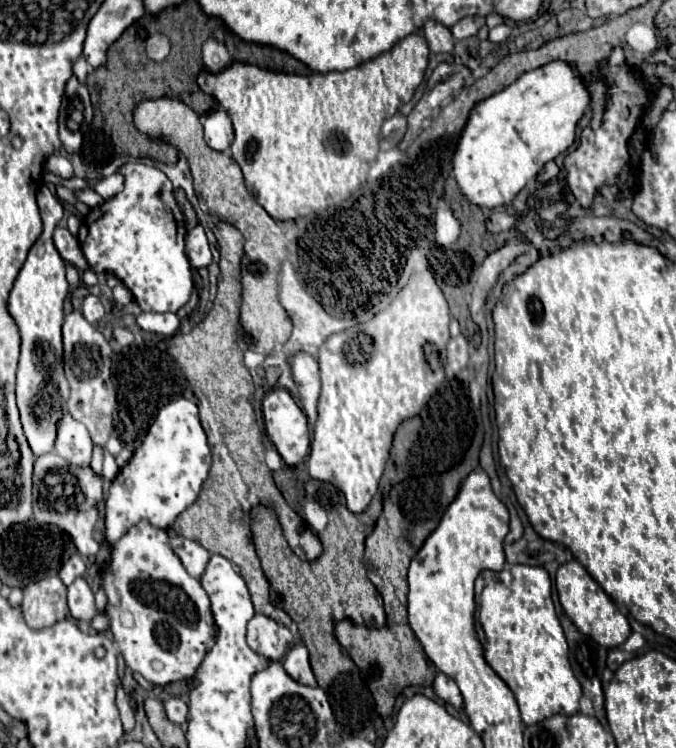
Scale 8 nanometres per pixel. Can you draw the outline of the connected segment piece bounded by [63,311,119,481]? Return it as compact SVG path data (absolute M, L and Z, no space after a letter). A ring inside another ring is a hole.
M73 311L65 317L63 323L63 347L65 347L65 377L71 385L69 413L73 419L83 423L89 429L89 435L95 445L103 449L103 477L113 481L119 473L115 457L105 449L105 443L113 431L113 411L117 407L117 393L111 383L111 347L103 333L95 329L79 311Z

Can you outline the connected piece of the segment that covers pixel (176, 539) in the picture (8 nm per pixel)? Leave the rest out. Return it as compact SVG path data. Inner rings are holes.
M171 535L169 545L171 545L173 553L179 557L179 561L183 563L183 567L187 569L187 573L191 577L199 579L203 569L207 567L207 557L211 557L211 553L207 549L203 549L199 543L185 539L181 535Z

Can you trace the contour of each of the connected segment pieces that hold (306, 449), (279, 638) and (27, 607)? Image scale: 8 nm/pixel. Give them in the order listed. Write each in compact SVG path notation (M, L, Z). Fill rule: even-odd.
M287 389L269 391L263 399L263 415L266 434L277 447L281 459L289 467L299 465L310 452L311 434L305 413L293 401L289 391Z
M255 615L247 625L247 643L253 651L269 657L271 661L281 661L293 643L293 633L265 615Z
M45 577L43 581L27 585L23 591L25 599L21 605L23 619L31 629L51 627L57 621L69 617L69 607L65 599L65 585L59 577Z

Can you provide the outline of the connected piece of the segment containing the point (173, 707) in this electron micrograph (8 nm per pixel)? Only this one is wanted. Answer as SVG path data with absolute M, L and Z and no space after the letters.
M171 697L165 701L165 711L171 723L175 725L183 725L187 721L187 703L179 697Z

